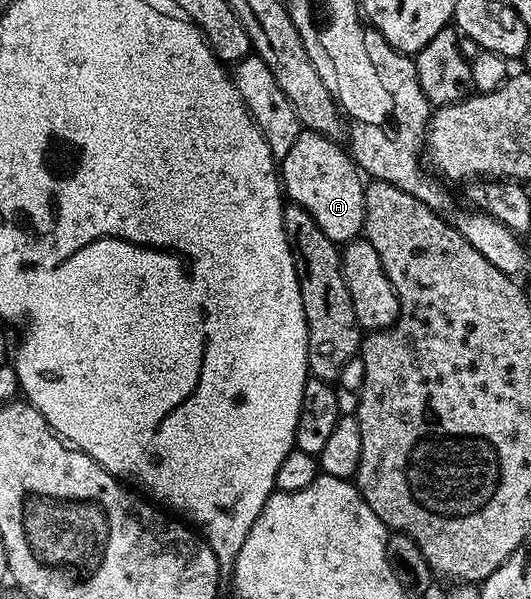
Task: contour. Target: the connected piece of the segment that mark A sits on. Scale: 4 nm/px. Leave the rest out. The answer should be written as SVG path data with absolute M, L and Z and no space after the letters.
M301 130L294 147L290 149L290 154L279 165L278 172L282 177L282 188L287 199L293 204L302 206L318 222L318 227L326 238L330 238L337 246L343 246L350 240L355 240L364 231L364 185L362 173L356 167L355 160L347 151L340 149L341 145L317 132Z

